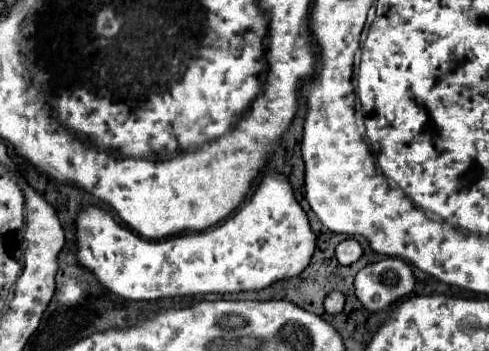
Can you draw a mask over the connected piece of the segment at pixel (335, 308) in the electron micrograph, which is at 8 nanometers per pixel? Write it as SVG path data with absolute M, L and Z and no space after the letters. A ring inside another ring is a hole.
M340 291L328 293L328 297L326 297L326 301L324 301L324 307L326 307L326 311L332 313L332 315L340 313L342 307L344 307L344 295L342 295Z

